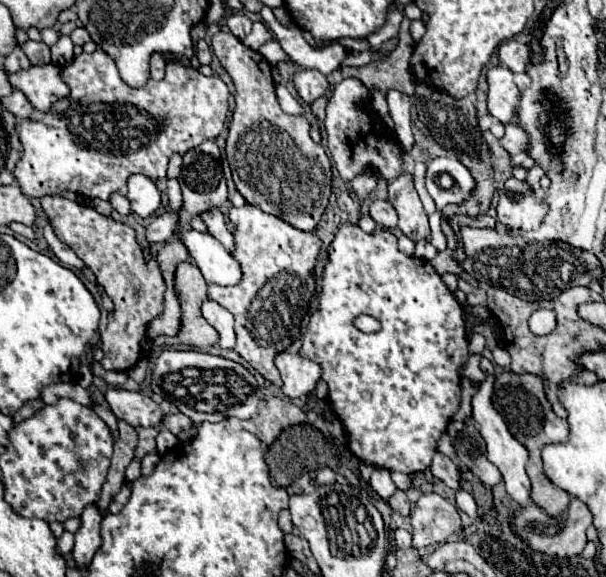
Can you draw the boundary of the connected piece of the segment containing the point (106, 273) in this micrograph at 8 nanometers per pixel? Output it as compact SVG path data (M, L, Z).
M46 195L40 201L54 231L90 267L98 283L104 285L108 297L114 301L114 313L108 317L108 329L102 333L102 365L112 371L128 371L144 355L138 343L146 339L148 323L164 311L166 283L156 257L142 251L134 229L122 221L114 221L112 217L64 199L62 195Z

